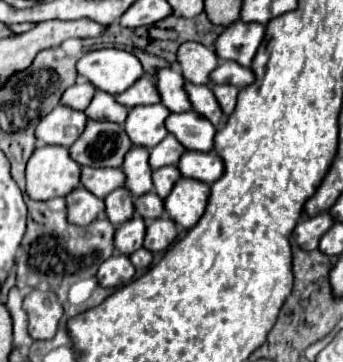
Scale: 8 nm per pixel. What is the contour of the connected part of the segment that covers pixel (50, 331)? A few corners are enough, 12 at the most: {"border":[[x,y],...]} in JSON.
{"border":[[33,289],[23,301],[33,339],[53,339],[63,307]]}

